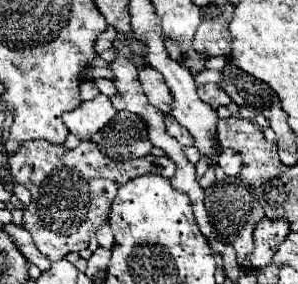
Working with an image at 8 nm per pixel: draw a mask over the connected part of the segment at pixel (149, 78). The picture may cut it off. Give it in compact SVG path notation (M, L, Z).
M144 66L144 68L140 68L140 82L142 82L142 90L144 90L146 98L150 100L150 104L154 108L158 108L162 114L170 114L172 94L170 94L170 88L166 86L162 74L158 74L158 70L154 70L152 66Z

